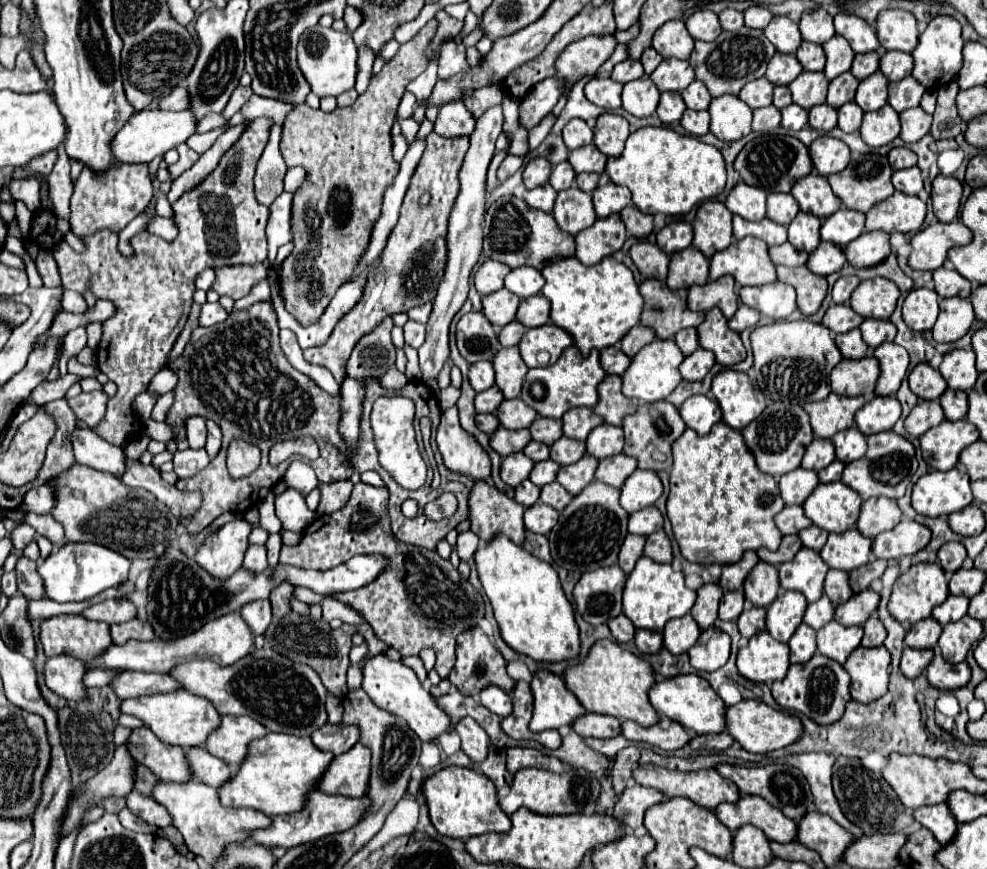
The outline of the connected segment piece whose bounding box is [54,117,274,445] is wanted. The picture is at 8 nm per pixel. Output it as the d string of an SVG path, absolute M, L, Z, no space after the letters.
M258 117L258 119L254 119L254 121L250 121L246 127L244 127L244 131L242 131L242 135L240 135L240 139L222 155L222 159L220 159L220 163L218 163L218 167L204 179L204 181L200 181L200 185L196 185L196 187L192 187L190 191L186 191L174 205L172 205L172 209L174 209L174 219L176 219L176 225L178 225L178 229L180 229L180 235L178 235L178 239L174 239L174 241L162 241L160 237L155 235L151 235L147 231L140 232L138 235L134 235L132 239L130 239L130 245L132 245L132 249L134 249L134 255L132 257L124 257L120 251L118 251L118 234L112 231L98 231L98 233L94 233L94 235L90 235L90 237L84 237L84 241L86 241L86 251L82 253L82 255L78 255L76 251L72 251L70 247L68 247L68 243L64 241L62 245L58 245L58 249L54 249L54 259L56 259L56 263L58 263L58 269L60 269L60 277L62 277L62 285L64 285L64 289L74 289L74 291L78 291L78 293L84 293L84 289L86 289L86 285L92 285L92 291L94 291L94 295L96 297L102 297L102 299L110 299L112 303L114 303L114 307L116 307L116 313L110 317L110 319L106 319L104 323L102 323L102 339L100 339L100 343L98 343L98 353L96 353L96 357L98 357L98 369L110 379L110 381L114 381L116 383L116 387L118 387L118 393L116 393L116 397L114 399L110 399L108 401L108 409L106 409L106 415L104 415L104 419L100 421L100 425L96 427L96 431L98 431L98 435L102 437L102 439L106 439L108 443L112 443L112 445L120 445L128 435L138 435L138 431L140 431L140 423L138 423L138 419L136 419L136 415L134 413L130 413L130 409L132 409L132 399L138 395L138 393L142 393L142 391L146 391L146 387L148 387L148 383L150 383L150 379L152 379L152 375L156 373L156 371L160 371L164 365L166 365L166 359L168 359L168 353L170 353L170 349L172 349L172 345L174 345L174 341L176 341L176 337L178 337L178 333L182 331L182 327L184 327L184 323L186 323L186 317L188 317L188 313L190 313L190 305L192 305L192 293L194 293L194 277L200 273L200 271L204 271L206 267L226 267L226 265L254 265L254 263L264 263L266 261L266 257L268 257L268 241L266 241L266 233L264 233L264 229L266 229L266 221L268 221L268 207L264 207L264 205L260 205L258 201L256 201L256 197L254 197L254 169L256 169L256 163L258 163L258 159L260 159L260 155L262 155L262 149L266 147L266 141L268 141L268 135L270 135L270 127L272 127L272 119L268 119L268 117Z

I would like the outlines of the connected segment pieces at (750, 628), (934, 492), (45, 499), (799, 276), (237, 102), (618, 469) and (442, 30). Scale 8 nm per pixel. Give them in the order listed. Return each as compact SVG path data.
M750 607L738 617L738 629L744 639L748 639L760 631L766 631L764 625L766 625L766 609L762 609L762 607Z
M960 467L950 471L930 471L912 487L912 507L926 517L950 515L970 503L970 477Z
M42 485L42 487L34 487L26 493L20 509L32 511L32 513L50 513L52 505L54 505L54 493L52 493L50 485Z
M778 265L776 273L778 281L788 283L796 289L798 309L804 315L814 315L820 309L828 291L826 277L812 273L808 267L784 267L784 265Z
M238 87L238 89L232 93L226 109L222 111L224 119L230 119L236 111L240 111L240 107L250 99L250 95L252 95L252 89L250 89L250 87Z
M618 453L614 457L608 457L608 459L600 461L600 465L596 469L596 479L606 483L606 485L612 485L612 487L620 489L624 485L624 481L634 473L636 467L638 465L636 465L634 457Z
M440 9L438 13L436 13L436 19L438 19L438 31L436 31L436 37L434 37L434 41L430 43L430 49L428 49L428 59L432 57L432 53L434 53L434 49L436 49L436 45L440 43L440 39L442 37L456 37L458 35L458 31L462 29L462 21L458 21L458 19L454 19L454 17L450 17L444 9Z

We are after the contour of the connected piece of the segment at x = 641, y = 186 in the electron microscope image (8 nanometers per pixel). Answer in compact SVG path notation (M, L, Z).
M642 127L630 133L620 157L608 157L606 173L612 183L632 191L632 201L642 213L686 215L696 203L716 197L726 187L722 153L692 135L680 135L668 127Z

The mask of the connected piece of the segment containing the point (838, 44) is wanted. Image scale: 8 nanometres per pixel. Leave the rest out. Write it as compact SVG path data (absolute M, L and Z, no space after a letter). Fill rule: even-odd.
M834 35L822 47L824 47L824 53L826 53L826 69L824 69L824 73L826 73L828 79L834 79L840 73L850 69L852 59L854 59L854 51L846 43L846 39L842 39L840 35Z

